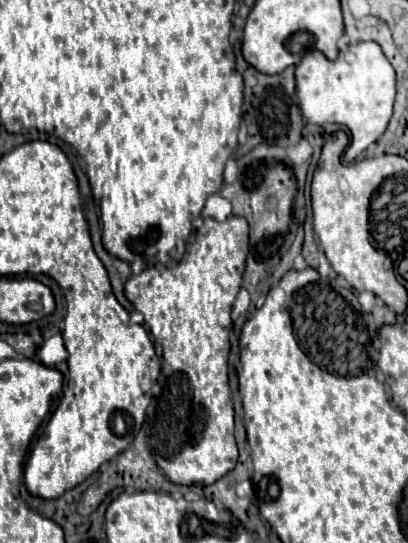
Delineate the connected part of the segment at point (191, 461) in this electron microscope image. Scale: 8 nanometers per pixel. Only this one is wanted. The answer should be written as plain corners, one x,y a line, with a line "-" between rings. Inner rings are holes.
229,217
225,221
215,221
215,219
205,219
203,225
197,229
197,235
195,235
195,241
193,245
189,247
189,253
187,257
175,265
175,267
157,267
157,269
145,269
143,273
139,275
131,275
131,279
125,283
125,295
127,299
135,305
137,311
143,313
145,317
145,325
149,327
155,343
159,343
163,347
163,359
165,359
165,365
163,365
163,375
165,375
165,393
163,393
163,399
153,399
151,407
149,407
149,425
151,425
151,435
149,435
149,447
151,447
151,455
155,459
155,463
161,467
161,471
167,475
169,481
173,483
179,483
179,485
213,485
217,479
221,479
223,475
227,475
235,463
237,463
237,445
235,445
234,437
234,407
233,401
231,401
231,391
229,391
229,385
227,385
227,361
229,361
229,331
231,331
231,307
233,307
233,301
239,293
239,287
241,287
241,277
243,277
243,271
245,271
245,257
247,257
247,245
249,241
249,225
243,217

